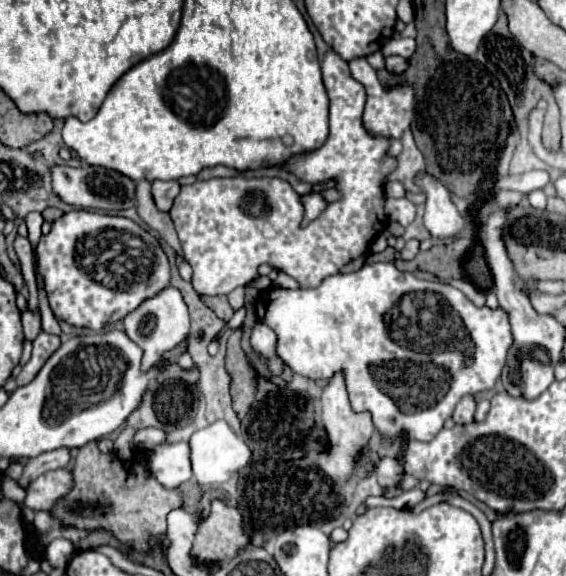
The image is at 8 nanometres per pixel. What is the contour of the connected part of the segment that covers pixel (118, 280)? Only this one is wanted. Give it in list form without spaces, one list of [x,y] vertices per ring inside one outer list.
[[[70,210],[52,224],[48,236],[42,236],[36,252],[36,274],[44,278],[54,316],[94,332],[108,322],[122,320],[140,302],[170,284],[170,264],[158,240],[122,216]]]

